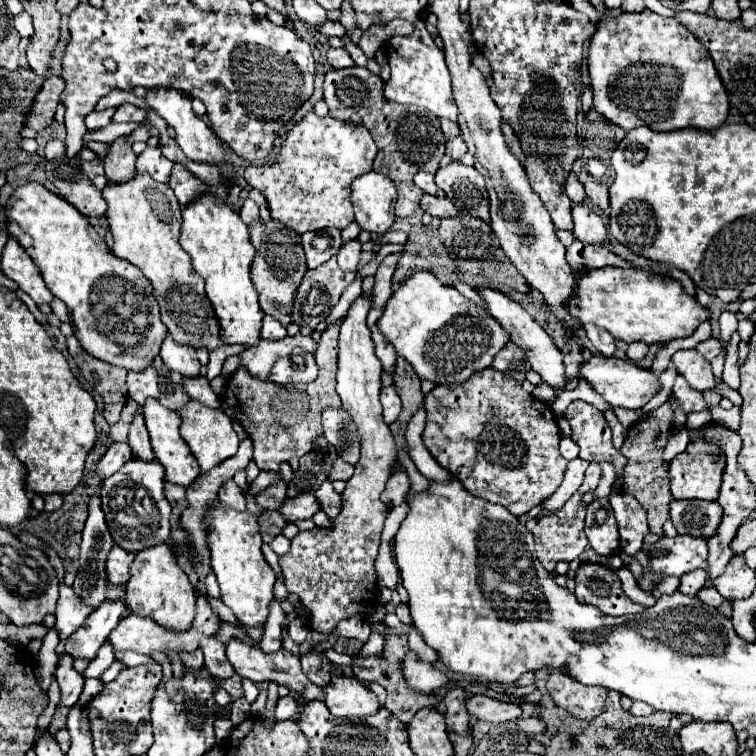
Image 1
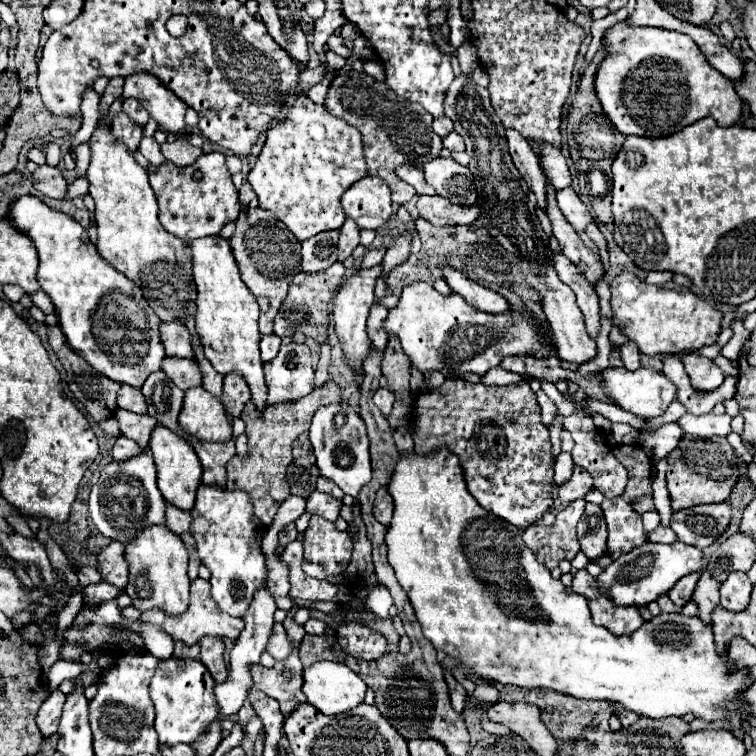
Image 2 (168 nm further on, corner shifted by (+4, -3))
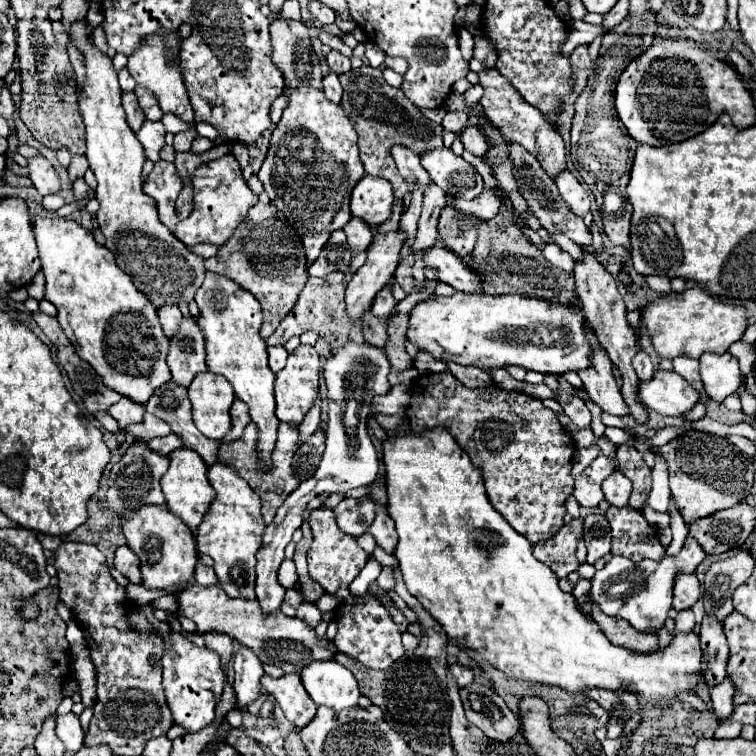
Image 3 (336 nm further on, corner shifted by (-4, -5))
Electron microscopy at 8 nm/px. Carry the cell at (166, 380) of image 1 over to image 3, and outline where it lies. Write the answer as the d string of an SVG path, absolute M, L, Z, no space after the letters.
M166 382L152 394L152 398L146 402L146 412L158 416L164 420L174 434L184 438L184 444L192 450L196 450L208 466L218 462L218 450L220 444L218 440L210 440L200 434L200 430L194 426L192 414L190 414L190 400L188 400L188 390L176 382Z

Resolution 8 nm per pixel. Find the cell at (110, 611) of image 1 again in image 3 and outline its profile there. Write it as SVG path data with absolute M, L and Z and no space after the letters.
M68 712L56 720L56 734L64 742L68 752L78 752L84 746L84 728L80 724L80 716Z

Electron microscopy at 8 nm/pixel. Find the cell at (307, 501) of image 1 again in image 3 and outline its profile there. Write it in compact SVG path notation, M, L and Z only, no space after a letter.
M344 498L334 508L340 530L352 536L360 536L374 520L374 504L370 498Z

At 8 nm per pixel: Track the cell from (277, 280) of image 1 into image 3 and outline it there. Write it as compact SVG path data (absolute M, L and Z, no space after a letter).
M262 202L248 210L248 216L236 228L232 238L220 246L220 252L214 258L206 260L206 270L228 276L244 290L254 294L264 312L264 322L260 330L264 338L270 338L278 324L284 320L284 316L292 310L308 278L300 236L276 206Z

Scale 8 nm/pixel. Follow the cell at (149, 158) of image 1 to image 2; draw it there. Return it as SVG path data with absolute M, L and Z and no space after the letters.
M150 136L142 138L142 142L138 146L138 152L142 152L146 158L150 158L150 168L148 168L150 172L154 172L164 162L164 156L160 152L160 144Z

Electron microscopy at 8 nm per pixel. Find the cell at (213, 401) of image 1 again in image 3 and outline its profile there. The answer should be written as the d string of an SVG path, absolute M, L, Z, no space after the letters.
M182 320L178 332L170 340L170 352L166 358L172 372L172 382L180 386L190 386L196 374L208 370L204 356L204 336L198 324Z

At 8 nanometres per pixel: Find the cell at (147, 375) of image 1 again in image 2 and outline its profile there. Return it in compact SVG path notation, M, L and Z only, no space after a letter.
M122 386L118 392L118 408L124 408L134 414L146 414L146 400L138 388Z

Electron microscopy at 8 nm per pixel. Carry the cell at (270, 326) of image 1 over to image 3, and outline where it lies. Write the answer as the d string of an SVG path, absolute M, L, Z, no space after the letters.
M270 346L268 348L268 364L270 364L272 372L282 370L286 364L286 358L288 358L288 352L284 346Z

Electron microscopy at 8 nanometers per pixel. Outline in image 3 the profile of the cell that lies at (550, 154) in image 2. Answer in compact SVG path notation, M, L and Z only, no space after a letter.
M494 68L480 72L480 86L484 88L484 96L480 100L484 108L484 116L502 130L504 138L516 144L522 144L546 170L550 178L556 178L562 170L566 170L566 150L562 136L546 122L546 118L540 114L538 108L530 106L520 98L520 94L508 84L508 80Z

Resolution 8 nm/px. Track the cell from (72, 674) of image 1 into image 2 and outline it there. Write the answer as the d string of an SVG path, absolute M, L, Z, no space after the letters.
M54 690L54 692L48 696L48 700L40 706L38 716L36 716L36 724L38 724L40 734L42 734L44 738L56 734L64 702L66 702L66 696L64 696L60 690Z

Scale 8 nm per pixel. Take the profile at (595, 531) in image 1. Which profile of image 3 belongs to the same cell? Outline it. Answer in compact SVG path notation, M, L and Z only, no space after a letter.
M588 514L584 518L584 544L588 548L588 564L594 564L598 558L610 552L610 526L604 514Z

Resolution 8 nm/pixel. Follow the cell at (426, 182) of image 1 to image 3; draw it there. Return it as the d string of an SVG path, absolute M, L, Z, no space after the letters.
M394 146L392 156L394 156L394 162L398 166L400 176L406 182L420 186L420 190L426 190L432 184L430 174L424 170L424 166L420 166L420 156L418 154L414 154L412 150L408 150L404 146Z

